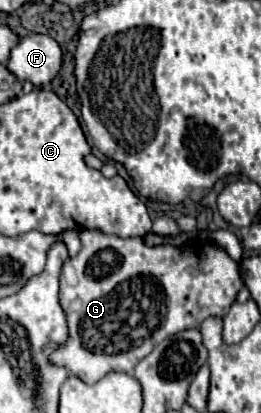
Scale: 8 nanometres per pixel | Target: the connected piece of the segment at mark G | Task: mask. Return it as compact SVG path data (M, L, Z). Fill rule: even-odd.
M88 228L80 230L80 240L82 240L82 248L80 248L78 256L68 258L68 260L62 264L62 272L60 272L60 304L62 304L62 308L64 308L66 316L72 318L72 330L70 330L68 342L66 342L64 346L56 348L50 360L52 360L54 364L58 364L58 366L68 366L68 372L70 372L70 374L76 374L82 382L88 382L88 384L98 382L104 374L108 374L108 370L124 370L124 372L132 374L134 366L136 366L142 358L146 358L146 356L152 352L152 348L154 348L160 340L164 340L164 338L168 338L168 336L174 336L174 334L178 334L178 332L182 332L182 330L188 330L188 328L198 328L208 316L224 316L224 314L230 310L232 302L236 300L240 288L244 286L242 276L240 276L240 264L238 264L236 260L232 260L232 258L226 254L224 248L220 248L218 244L208 242L208 240L206 240L206 242L204 242L204 240L196 240L196 242L184 244L182 248L178 248L178 246L148 246L148 244L144 242L144 238L108 236L108 234L100 232L100 230L88 230ZM118 288L124 288L124 294L122 294L122 296L116 296ZM202 288L204 288L204 312L202 312L202 306L200 306L200 304L202 304L202 302L200 302Z

